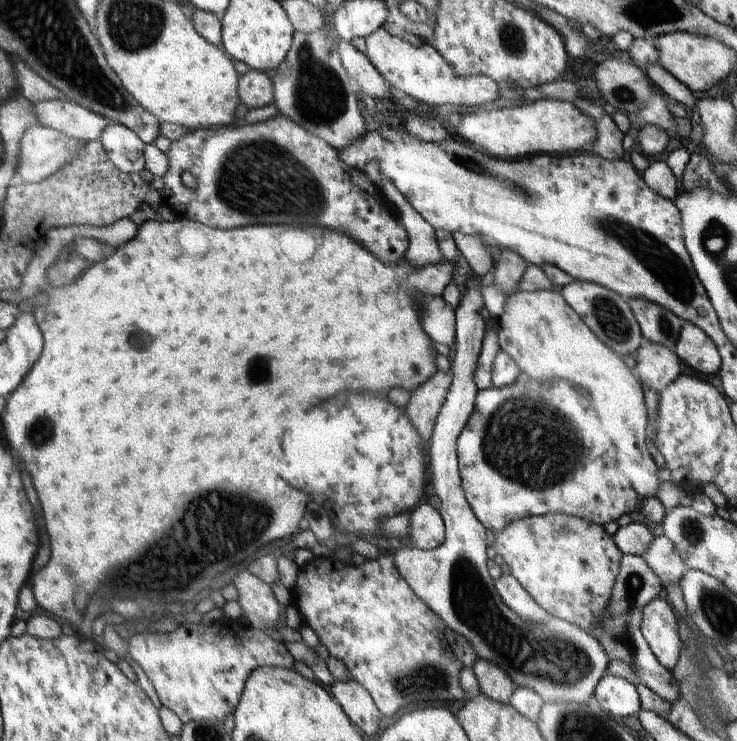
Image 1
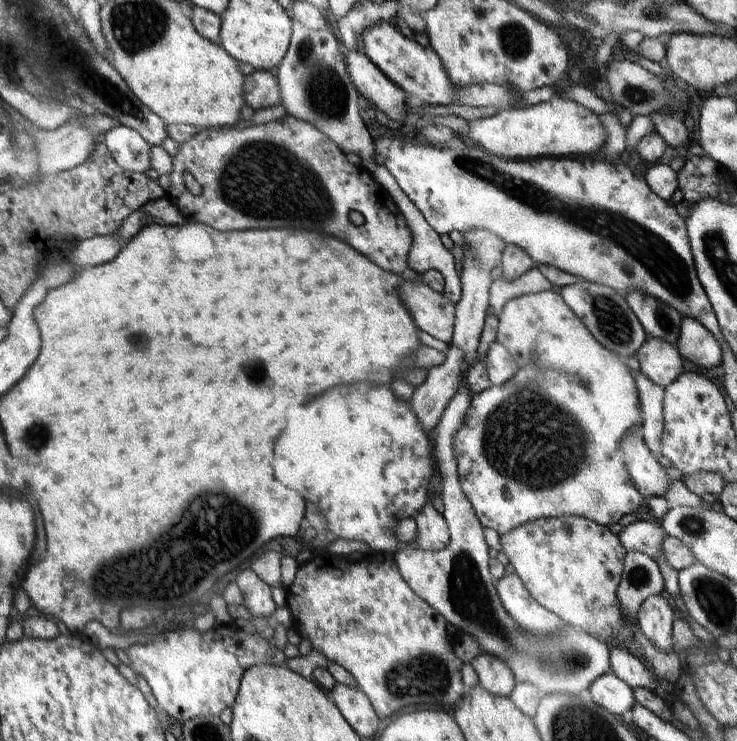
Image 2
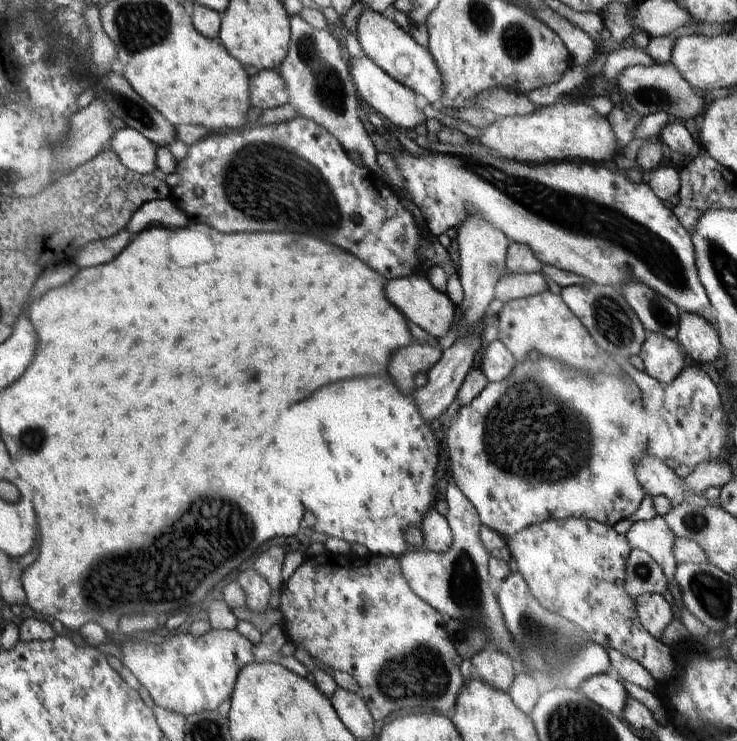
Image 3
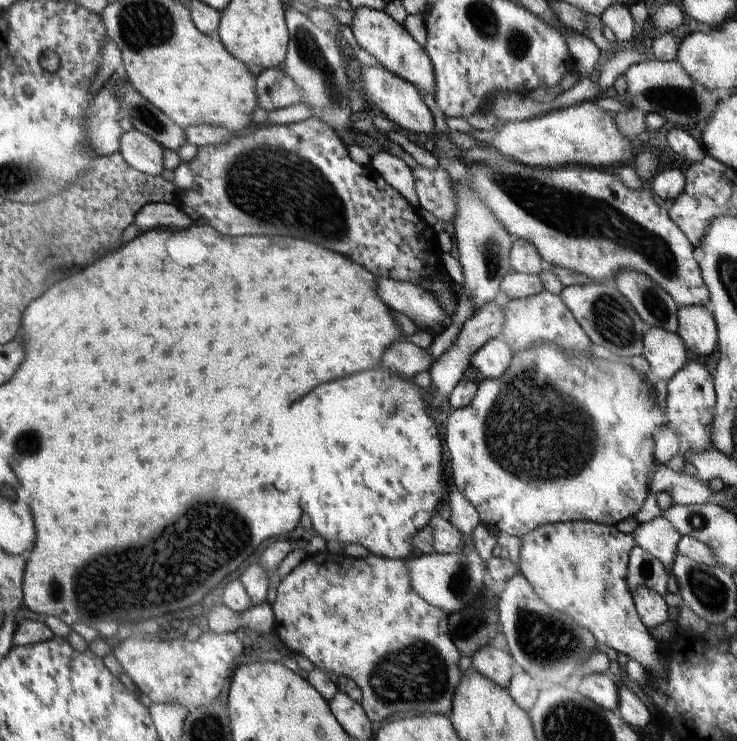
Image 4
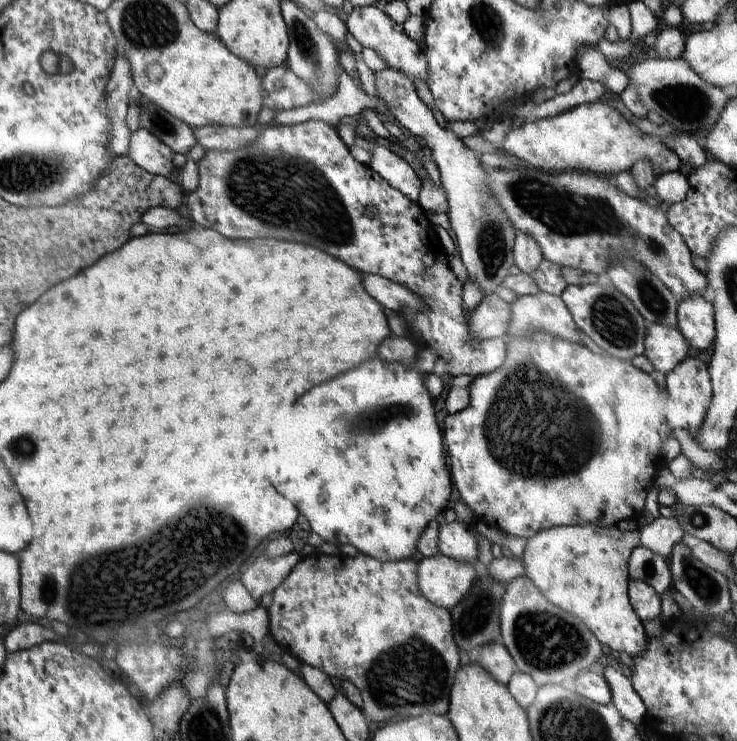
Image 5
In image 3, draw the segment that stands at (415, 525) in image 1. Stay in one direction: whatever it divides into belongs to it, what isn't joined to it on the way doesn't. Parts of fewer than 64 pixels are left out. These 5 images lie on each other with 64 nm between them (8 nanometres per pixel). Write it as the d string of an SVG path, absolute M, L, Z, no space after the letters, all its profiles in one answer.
M433 506L422 520L420 526L424 532L424 546L434 553L448 552L452 548L452 530L446 517L440 515Z

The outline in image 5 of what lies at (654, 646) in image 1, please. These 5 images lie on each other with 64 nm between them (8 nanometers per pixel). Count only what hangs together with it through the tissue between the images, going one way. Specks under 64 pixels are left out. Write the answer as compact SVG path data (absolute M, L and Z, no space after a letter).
M628 576L628 598L641 621L654 620L662 614L660 595L642 580L630 580Z

